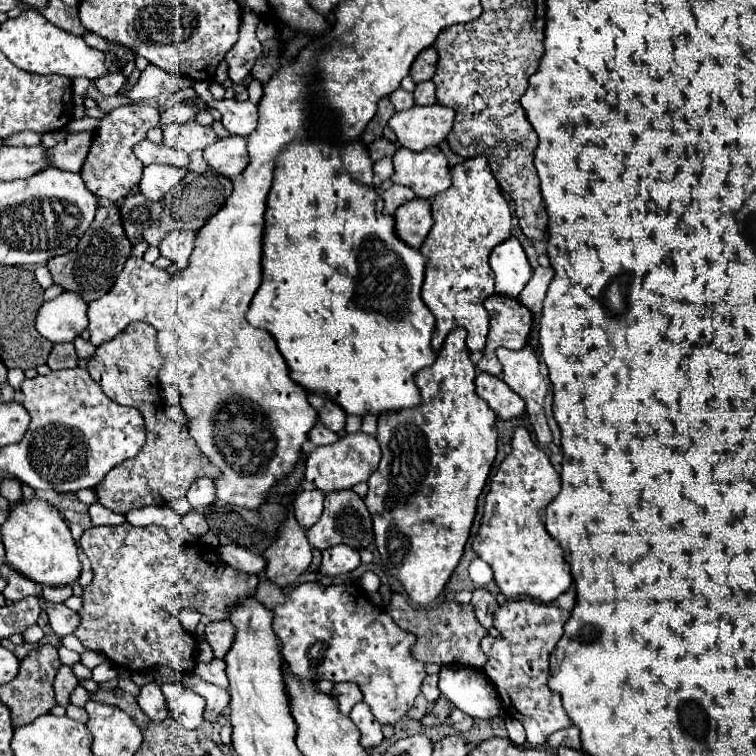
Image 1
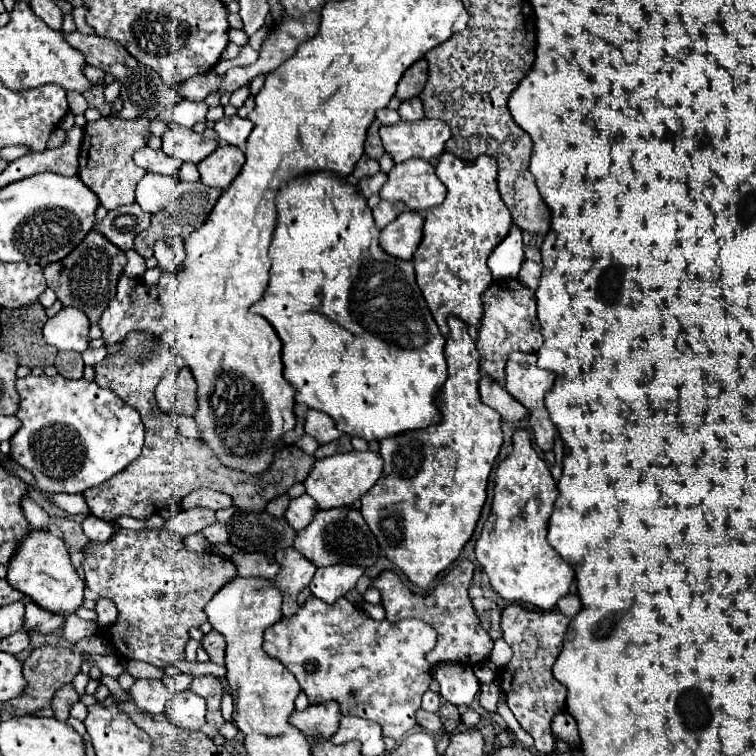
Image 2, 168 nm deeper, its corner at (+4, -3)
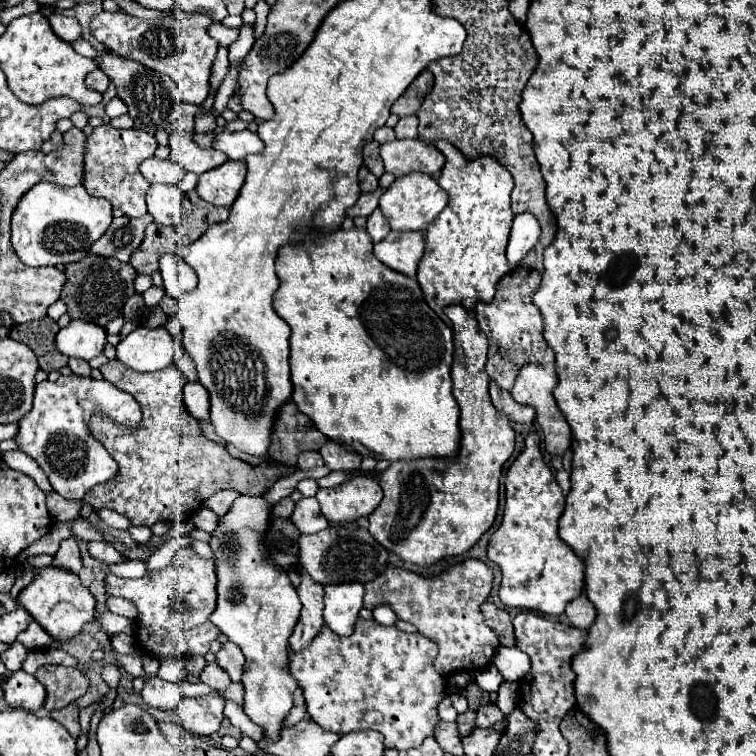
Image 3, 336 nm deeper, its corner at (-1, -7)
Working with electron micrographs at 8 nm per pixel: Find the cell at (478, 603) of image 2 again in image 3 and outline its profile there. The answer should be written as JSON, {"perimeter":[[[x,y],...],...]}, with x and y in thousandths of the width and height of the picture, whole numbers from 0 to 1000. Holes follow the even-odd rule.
{"perimeter":[[[651,796],[638,799],[638,812],[643,817],[643,825],[656,836],[664,854],[680,854],[680,831],[677,817],[669,807],[653,802]]]}

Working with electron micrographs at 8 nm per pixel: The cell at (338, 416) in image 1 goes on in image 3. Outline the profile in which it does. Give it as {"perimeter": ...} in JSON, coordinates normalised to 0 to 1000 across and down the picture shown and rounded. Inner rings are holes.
{"perimeter":[[[439,582],[423,593],[423,601],[437,622],[450,622],[450,624],[468,624],[476,619],[479,611],[479,603],[458,595],[452,587]]]}

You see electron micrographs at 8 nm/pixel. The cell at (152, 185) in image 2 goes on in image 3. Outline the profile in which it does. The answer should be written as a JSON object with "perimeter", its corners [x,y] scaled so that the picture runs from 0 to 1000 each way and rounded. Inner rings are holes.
{"perimeter":[[[201,243],[193,257],[196,280],[206,296],[235,296],[241,288],[243,254],[235,246]]]}

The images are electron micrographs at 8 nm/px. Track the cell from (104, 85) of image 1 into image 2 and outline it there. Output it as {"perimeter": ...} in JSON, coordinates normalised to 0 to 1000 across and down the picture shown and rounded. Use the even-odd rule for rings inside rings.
{"perimeter":[[[115,87],[115,90],[112,90],[112,101],[120,106],[120,111],[126,111],[126,114],[139,114],[139,95],[136,95],[136,93],[123,90],[123,87]]]}

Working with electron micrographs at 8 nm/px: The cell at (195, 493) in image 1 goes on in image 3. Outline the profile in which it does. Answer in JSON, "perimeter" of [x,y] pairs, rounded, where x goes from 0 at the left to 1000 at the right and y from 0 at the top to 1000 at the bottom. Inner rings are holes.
{"perimeter":[[[317,656],[307,672],[288,685],[286,712],[299,714],[310,725],[280,725],[283,741],[286,741],[286,762],[288,762],[288,802],[280,810],[278,820],[302,841],[304,849],[317,854],[320,865],[325,868],[323,881],[323,897],[320,905],[325,910],[323,921],[323,942],[333,955],[347,960],[352,966],[352,979],[368,979],[368,968],[373,963],[373,952],[389,934],[389,915],[394,910],[394,902],[384,894],[381,884],[381,844],[397,817],[399,799],[394,794],[394,783],[386,775],[378,754],[368,749],[360,738],[352,722],[347,722],[347,712],[352,701],[357,698],[360,688],[360,667],[349,656]]]}

